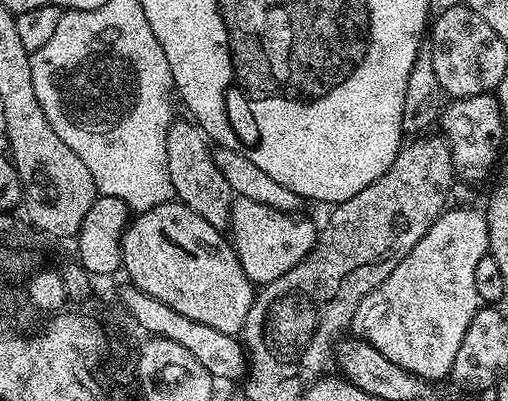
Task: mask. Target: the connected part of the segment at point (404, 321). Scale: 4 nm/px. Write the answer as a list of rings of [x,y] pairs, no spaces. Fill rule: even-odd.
[[[447,208],[438,222],[426,232],[424,239],[408,251],[400,267],[388,275],[384,284],[364,295],[354,316],[353,328],[358,329],[357,336],[374,345],[384,356],[392,359],[392,363],[404,367],[404,371],[415,373],[425,381],[437,383],[441,377],[449,378],[456,351],[460,351],[460,343],[464,343],[464,335],[480,308],[476,291],[476,263],[488,256],[489,251],[485,212],[481,208]]]

